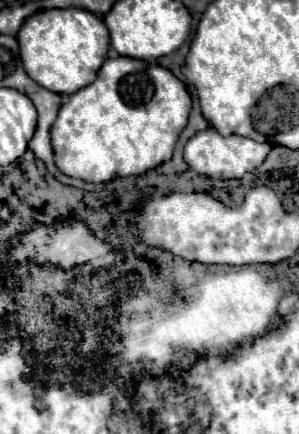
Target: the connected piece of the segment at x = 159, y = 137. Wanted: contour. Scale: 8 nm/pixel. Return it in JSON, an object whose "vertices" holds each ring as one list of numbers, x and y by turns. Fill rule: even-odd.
{"vertices":[[126,56,108,58,98,78,62,104,52,126,52,148,60,172,84,182,108,182,114,176,138,176,172,158,172,150,190,114,186,86,154,62]]}

